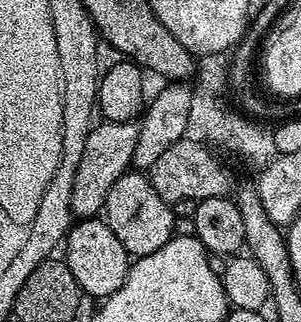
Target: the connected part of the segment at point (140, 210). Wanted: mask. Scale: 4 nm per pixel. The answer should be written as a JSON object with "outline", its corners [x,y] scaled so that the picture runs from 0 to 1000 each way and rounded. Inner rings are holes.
{"outline":[[[445,525],[395,550],[362,587],[339,661],[362,708],[442,801],[512,786],[581,727],[585,671],[575,646],[518,599],[495,547]]]}

